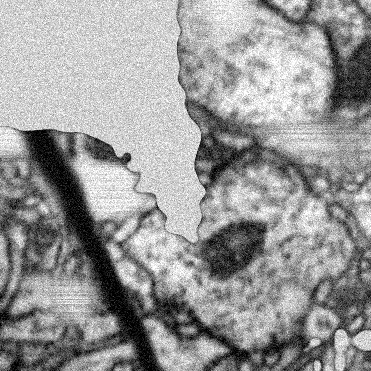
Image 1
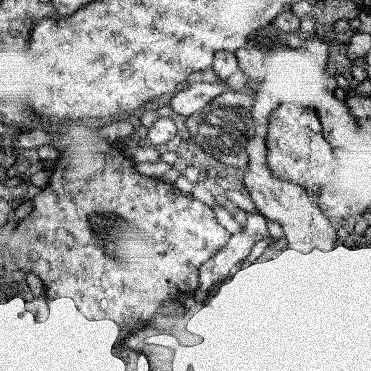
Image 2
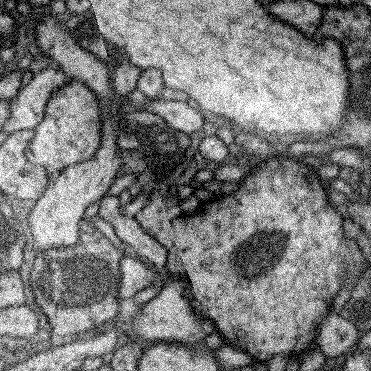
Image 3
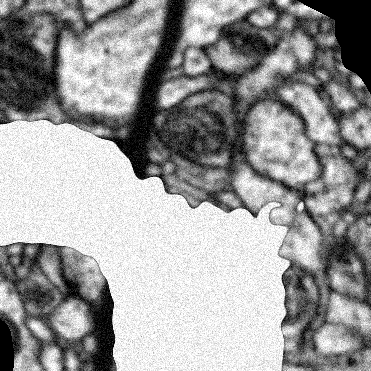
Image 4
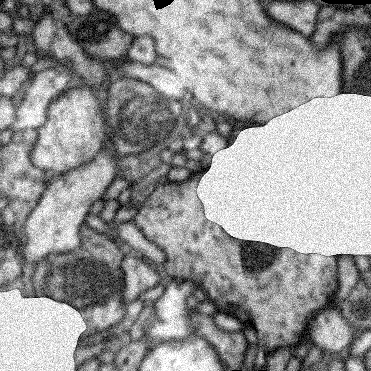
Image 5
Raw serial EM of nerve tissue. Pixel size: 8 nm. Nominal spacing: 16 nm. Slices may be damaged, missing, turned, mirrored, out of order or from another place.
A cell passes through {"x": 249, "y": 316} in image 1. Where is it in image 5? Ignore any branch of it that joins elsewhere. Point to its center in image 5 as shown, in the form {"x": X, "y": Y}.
{"x": 260, "y": 261}

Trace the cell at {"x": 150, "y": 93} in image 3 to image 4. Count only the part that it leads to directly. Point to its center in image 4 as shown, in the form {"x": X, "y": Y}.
{"x": 196, "y": 63}

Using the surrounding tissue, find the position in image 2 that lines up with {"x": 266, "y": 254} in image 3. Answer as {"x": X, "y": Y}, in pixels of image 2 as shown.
{"x": 109, "y": 236}

